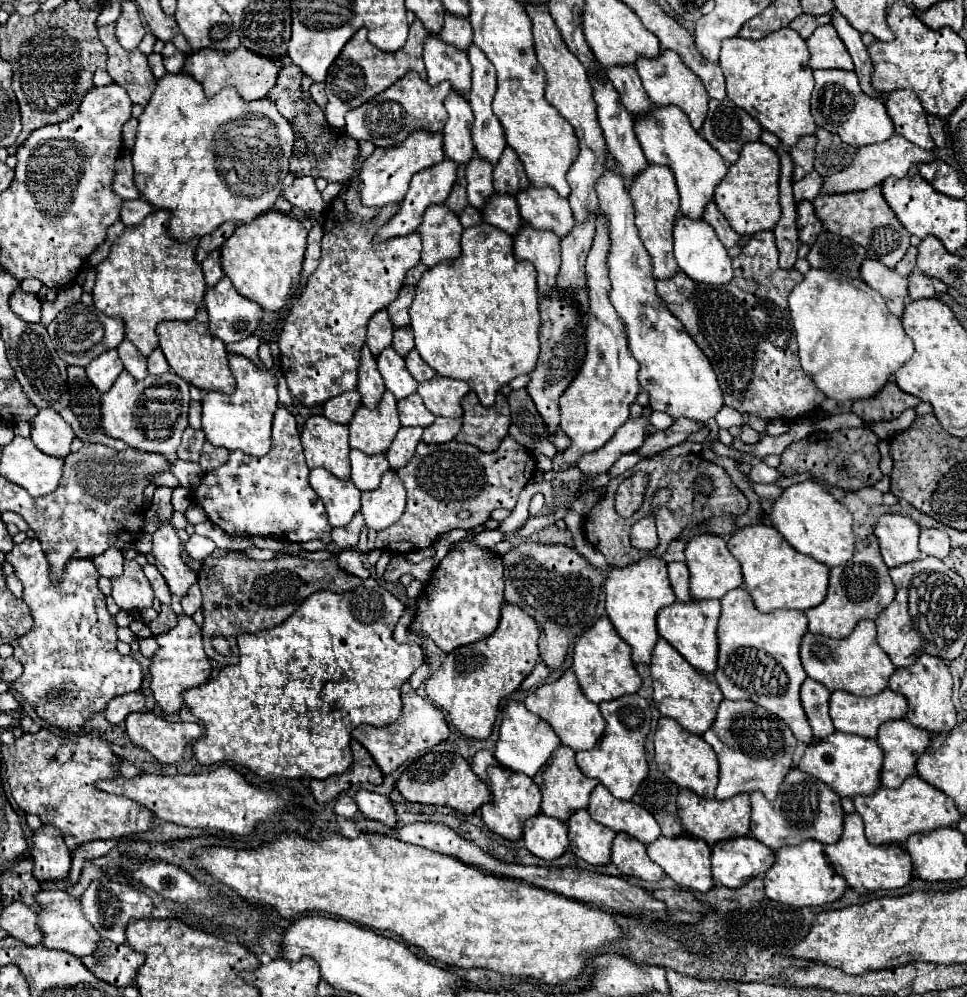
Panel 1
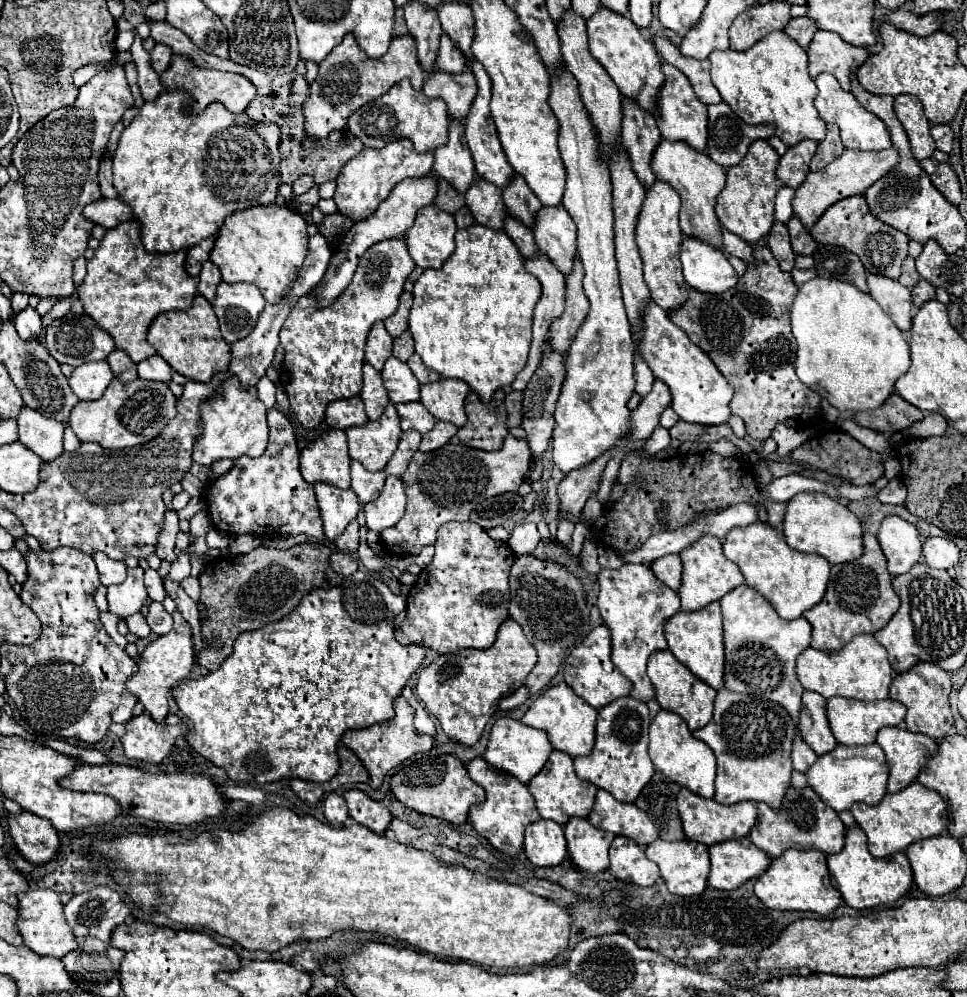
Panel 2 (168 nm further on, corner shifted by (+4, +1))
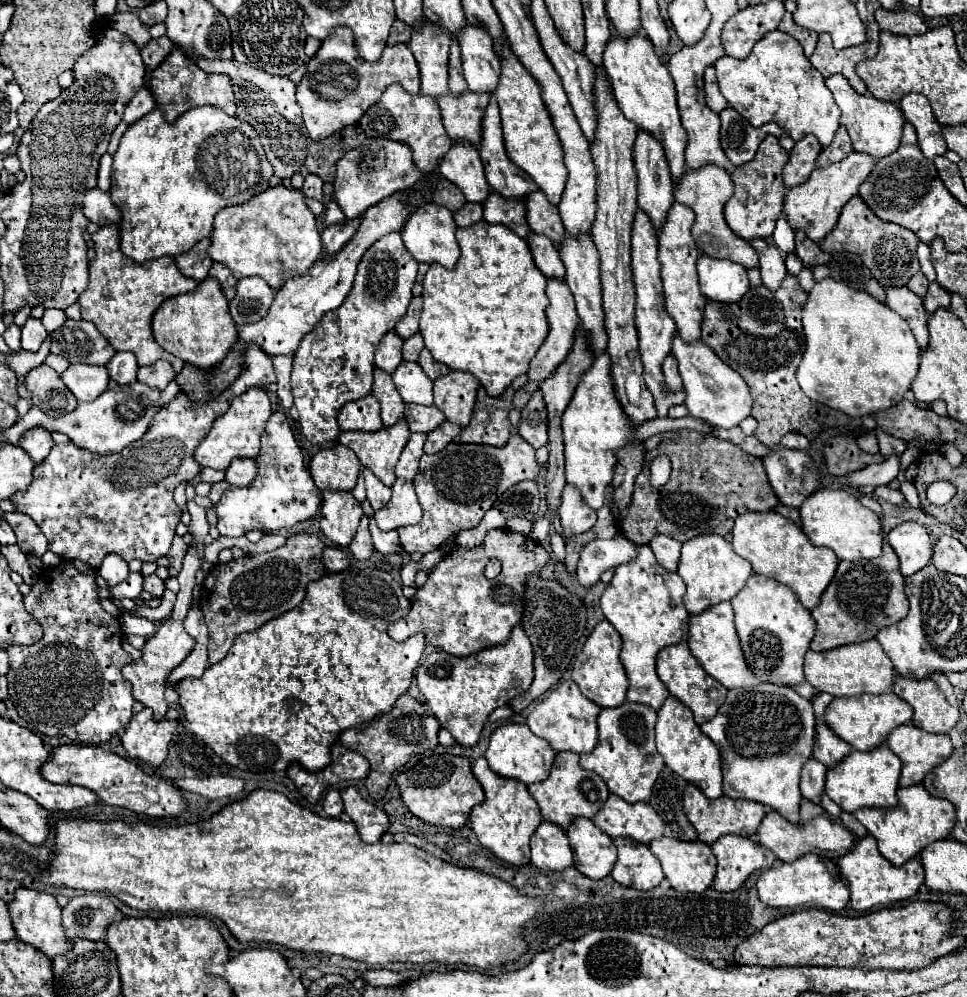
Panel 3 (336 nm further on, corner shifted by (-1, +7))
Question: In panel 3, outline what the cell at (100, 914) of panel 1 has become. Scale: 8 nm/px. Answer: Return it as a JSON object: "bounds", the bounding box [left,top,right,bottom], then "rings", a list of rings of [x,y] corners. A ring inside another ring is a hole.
{"bounds":[63,892,117,940],"rings":[[[91,892],[75,896],[63,908],[63,926],[67,938],[103,940],[109,924],[117,916],[117,906],[109,896]]]}

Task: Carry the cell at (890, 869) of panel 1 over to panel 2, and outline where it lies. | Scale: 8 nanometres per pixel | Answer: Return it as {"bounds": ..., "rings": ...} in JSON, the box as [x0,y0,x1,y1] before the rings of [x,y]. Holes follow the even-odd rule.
{"bounds":[828,826,912,910],"rings":[[[860,826],[846,830],[846,844],[840,854],[828,856],[828,870],[842,894],[844,902],[856,910],[866,910],[866,908],[896,902],[912,886],[912,868],[910,868],[906,854],[898,852],[884,860],[874,858],[866,848],[866,834],[862,832]]]}

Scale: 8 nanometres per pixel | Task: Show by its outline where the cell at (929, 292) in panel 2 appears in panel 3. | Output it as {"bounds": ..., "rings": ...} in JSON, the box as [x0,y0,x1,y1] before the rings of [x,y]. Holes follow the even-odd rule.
{"bounds":[923,282,951,314],"rings":[[[931,282],[929,284],[929,290],[923,298],[923,306],[929,314],[933,314],[937,308],[947,308],[951,302],[951,294],[947,290],[943,290],[937,282]]]}

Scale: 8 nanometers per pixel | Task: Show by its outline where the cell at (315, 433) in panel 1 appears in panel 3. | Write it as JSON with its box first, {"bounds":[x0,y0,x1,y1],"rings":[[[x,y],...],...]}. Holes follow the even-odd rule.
{"bounds":[309,444,361,490],"rings":[[[343,444],[321,448],[309,464],[309,472],[319,490],[353,490],[361,472],[361,462]]]}

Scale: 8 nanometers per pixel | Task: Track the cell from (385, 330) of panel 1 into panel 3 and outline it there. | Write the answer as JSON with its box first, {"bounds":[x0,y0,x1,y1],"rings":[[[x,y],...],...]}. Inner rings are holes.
{"bounds":[375,330,403,372],"rings":[[[389,330],[379,346],[377,346],[377,352],[375,352],[375,366],[377,368],[383,368],[385,372],[393,372],[393,368],[399,366],[399,362],[403,360],[401,358],[401,346],[403,346],[403,338],[395,334],[395,330]]]}

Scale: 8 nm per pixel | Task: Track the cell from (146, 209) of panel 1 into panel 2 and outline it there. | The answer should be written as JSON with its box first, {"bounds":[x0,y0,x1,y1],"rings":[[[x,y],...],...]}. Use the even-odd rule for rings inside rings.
{"bounds":[84,198,132,228],"rings":[[[100,198],[98,202],[92,202],[90,206],[84,208],[84,216],[94,224],[100,224],[104,228],[114,228],[122,222],[132,220],[132,210],[128,210],[128,206],[122,200]]]}

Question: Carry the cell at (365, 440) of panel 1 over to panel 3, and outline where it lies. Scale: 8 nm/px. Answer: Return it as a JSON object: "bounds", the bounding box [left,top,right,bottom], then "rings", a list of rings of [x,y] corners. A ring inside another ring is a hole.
{"bounds":[339,418,409,486],"rings":[[[405,418],[399,424],[389,428],[381,428],[379,432],[361,432],[361,430],[347,430],[339,434],[339,442],[351,446],[357,452],[357,458],[365,468],[369,468],[383,484],[391,486],[395,482],[395,464],[403,446],[409,440],[409,426]]]}

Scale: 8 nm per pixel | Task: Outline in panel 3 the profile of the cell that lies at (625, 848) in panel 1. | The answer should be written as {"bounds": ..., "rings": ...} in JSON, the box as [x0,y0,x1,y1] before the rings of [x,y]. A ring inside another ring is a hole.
{"bounds":[611,838,663,890],"rings":[[[615,838],[613,842],[617,846],[617,862],[611,870],[615,882],[639,890],[659,886],[663,880],[663,870],[647,844],[631,838]]]}

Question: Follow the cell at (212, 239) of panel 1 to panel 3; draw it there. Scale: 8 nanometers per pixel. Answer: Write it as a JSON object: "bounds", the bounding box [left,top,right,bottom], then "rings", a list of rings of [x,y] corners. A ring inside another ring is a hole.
{"bounds":[175,238,213,282],"rings":[[[203,238],[203,240],[201,240],[199,244],[195,244],[189,252],[177,256],[177,258],[175,258],[177,268],[179,268],[185,276],[189,276],[189,278],[193,278],[193,280],[197,280],[197,282],[205,280],[211,264],[213,264],[213,260],[211,260],[209,254],[207,254],[209,244],[211,244],[211,238]]]}

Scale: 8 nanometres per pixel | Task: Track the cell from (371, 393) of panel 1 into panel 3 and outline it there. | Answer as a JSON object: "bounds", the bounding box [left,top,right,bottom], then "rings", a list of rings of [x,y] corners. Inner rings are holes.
{"bounds":[373,368,405,426],"rings":[[[375,368],[375,372],[373,372],[373,396],[381,404],[381,420],[383,420],[383,424],[393,426],[403,416],[405,402],[399,396],[391,376],[387,372],[383,372],[381,368]]]}

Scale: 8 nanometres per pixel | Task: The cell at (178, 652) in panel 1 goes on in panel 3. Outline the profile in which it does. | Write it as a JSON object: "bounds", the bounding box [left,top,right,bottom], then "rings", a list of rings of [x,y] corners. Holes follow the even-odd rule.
{"bounds":[123,548,203,720],"rings":[[[189,548],[187,556],[183,558],[183,568],[181,572],[177,574],[179,578],[179,584],[181,584],[181,590],[177,594],[177,602],[175,602],[175,608],[171,612],[171,618],[161,622],[159,630],[147,638],[145,646],[143,646],[143,658],[139,662],[131,662],[129,666],[123,668],[123,676],[133,684],[133,698],[139,700],[143,706],[151,708],[153,710],[153,718],[155,720],[161,720],[165,718],[165,712],[167,712],[167,700],[165,700],[165,686],[167,686],[167,678],[169,674],[173,672],[173,668],[177,668],[193,650],[195,646],[195,640],[185,632],[183,628],[183,620],[185,620],[185,614],[193,602],[193,588],[195,588],[195,572],[203,566],[201,558],[197,556],[197,552],[193,548]]]}

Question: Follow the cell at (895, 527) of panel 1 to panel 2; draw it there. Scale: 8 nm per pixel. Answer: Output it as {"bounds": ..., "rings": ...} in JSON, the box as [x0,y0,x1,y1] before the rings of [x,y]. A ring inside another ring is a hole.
{"bounds":[878,516,922,576],"rings":[[[898,516],[884,518],[878,532],[878,542],[892,576],[906,574],[914,564],[922,562],[922,538],[916,526]]]}

